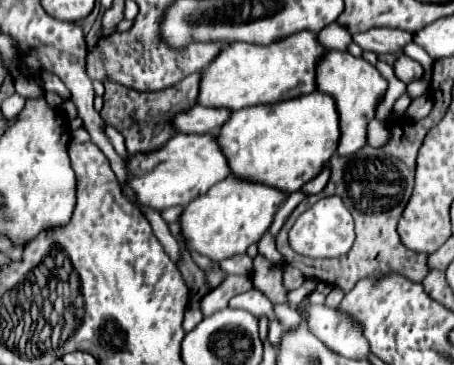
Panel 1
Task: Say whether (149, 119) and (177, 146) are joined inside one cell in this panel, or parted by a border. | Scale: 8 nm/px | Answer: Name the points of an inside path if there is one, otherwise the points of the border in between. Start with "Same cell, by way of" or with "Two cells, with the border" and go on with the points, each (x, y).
Two cells, with the border (129, 156), (153, 153), (155, 150), (160, 150), (172, 137), (177, 135), (177, 132)

